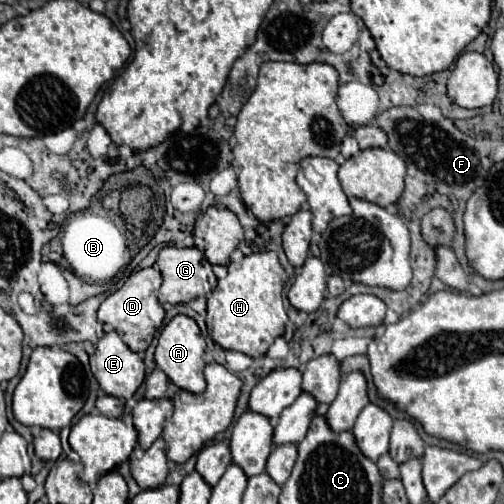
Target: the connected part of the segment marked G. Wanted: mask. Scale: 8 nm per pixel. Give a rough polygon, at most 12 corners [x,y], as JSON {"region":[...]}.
{"region":[[168,245],[158,265],[160,303],[188,303],[216,287],[196,247]]}

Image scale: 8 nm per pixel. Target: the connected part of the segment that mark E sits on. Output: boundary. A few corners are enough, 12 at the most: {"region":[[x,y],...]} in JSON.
{"region":[[116,331],[89,357],[108,395],[130,399],[144,381],[144,361]]}

